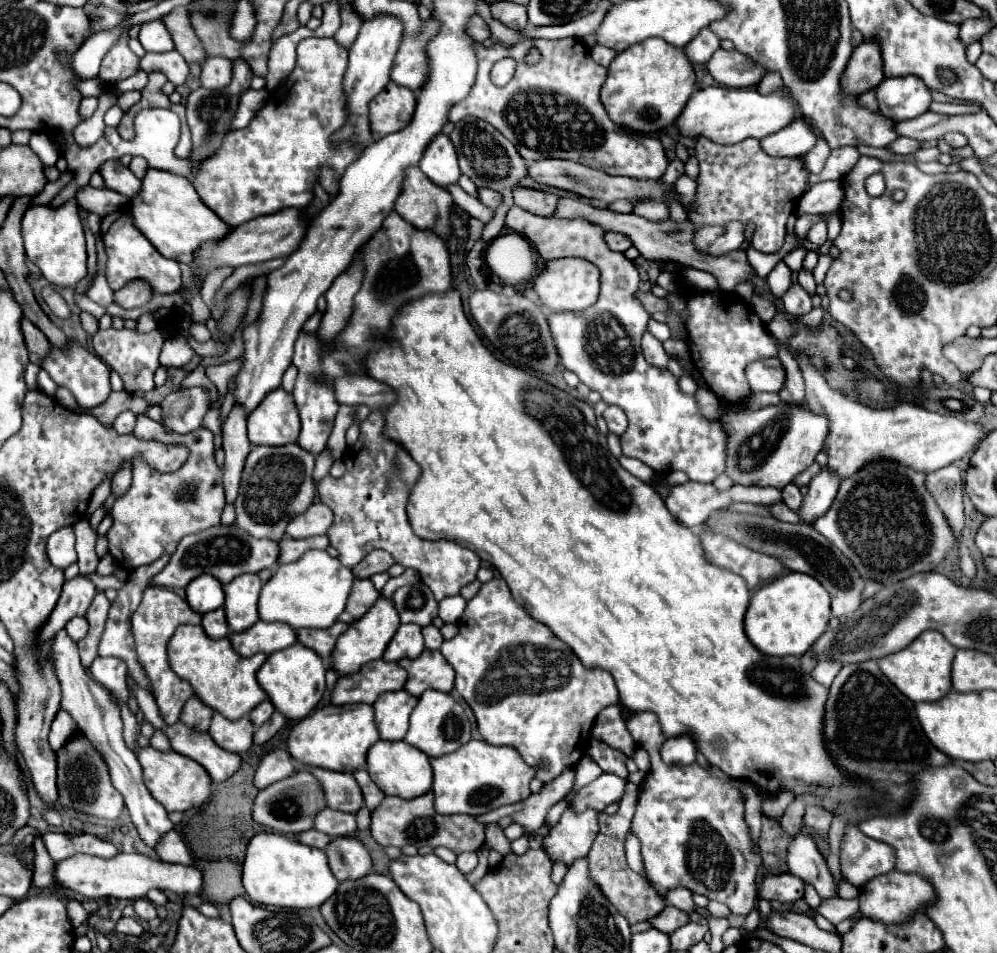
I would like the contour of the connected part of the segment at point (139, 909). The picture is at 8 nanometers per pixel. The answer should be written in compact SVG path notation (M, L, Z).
M139 898L139 900L135 900L133 906L135 906L135 912L137 912L137 916L139 916L141 920L151 920L151 918L157 916L153 902L149 902L147 898Z

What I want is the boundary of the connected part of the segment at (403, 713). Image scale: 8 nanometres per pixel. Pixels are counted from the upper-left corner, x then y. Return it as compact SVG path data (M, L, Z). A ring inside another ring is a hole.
M405 690L387 692L377 698L373 708L375 708L375 722L379 728L381 740L397 742L405 738L409 728L409 714L413 712L417 702L419 700Z

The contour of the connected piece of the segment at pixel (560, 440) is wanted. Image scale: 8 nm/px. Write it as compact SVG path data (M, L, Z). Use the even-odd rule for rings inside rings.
M449 290L443 296L423 296L423 300L415 300L415 304L407 304L399 316L395 316L395 324L391 324L391 344L385 344L383 348L375 348L371 356L367 356L367 376L373 380L379 380L387 386L391 386L397 394L395 404L391 408L383 410L385 416L385 436L389 440L399 442L399 446L421 466L421 476L415 482L415 486L409 492L407 500L407 516L415 530L415 534L423 540L453 540L457 544L465 544L475 554L481 556L481 560L489 562L499 570L499 574L505 578L505 582L511 588L511 594L517 604L521 604L535 620L547 624L559 640L563 640L571 650L579 656L579 660L587 666L599 666L607 670L615 686L619 690L619 700L625 708L633 712L653 712L659 718L659 724L663 728L663 734L667 738L681 736L687 732L695 734L695 740L705 754L705 758L721 768L731 778L751 778L751 772L757 774L757 778L771 778L787 790L793 790L795 794L815 792L815 788L799 788L795 780L803 780L813 786L825 788L825 796L831 800L841 802L853 802L857 798L865 800L883 800L879 792L875 792L869 784L861 784L855 778L849 778L847 772L837 768L829 752L823 752L823 710L827 700L827 688L815 682L809 674L803 674L799 668L799 658L771 658L759 652L745 636L743 632L743 618L749 604L749 590L745 586L745 580L725 568L719 568L711 564L705 558L701 540L697 530L683 528L683 524L675 524L675 518L671 512L667 512L665 502L657 494L657 490L629 474L617 458L607 448L607 438L597 430L597 418L593 412L593 406L555 388L547 380L533 376L519 366L507 364L499 360L481 340L481 336L475 332L475 328L469 324L459 290Z

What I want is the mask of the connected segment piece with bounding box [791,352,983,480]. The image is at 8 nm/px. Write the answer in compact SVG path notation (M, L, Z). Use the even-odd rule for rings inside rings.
M791 352L797 358L797 364L803 372L805 378L805 390L807 390L807 404L815 414L825 414L829 420L829 434L825 438L825 454L829 458L827 468L829 472L837 474L841 480L845 480L847 476L853 476L855 472L859 472L859 468L863 468L863 464L871 464L875 460L893 460L895 464L903 464L907 468L913 468L917 472L933 472L939 470L943 466L949 466L951 462L959 460L961 456L965 456L965 452L969 452L981 438L981 426L975 422L965 422L957 416L941 416L935 412L929 412L921 406L915 406L911 402L901 402L895 410L871 410L863 404L857 404L855 400L849 400L847 396L841 396L841 392L831 390L831 386L827 384L827 380L821 376L821 372L811 364L811 358L807 354L799 354L799 352Z

